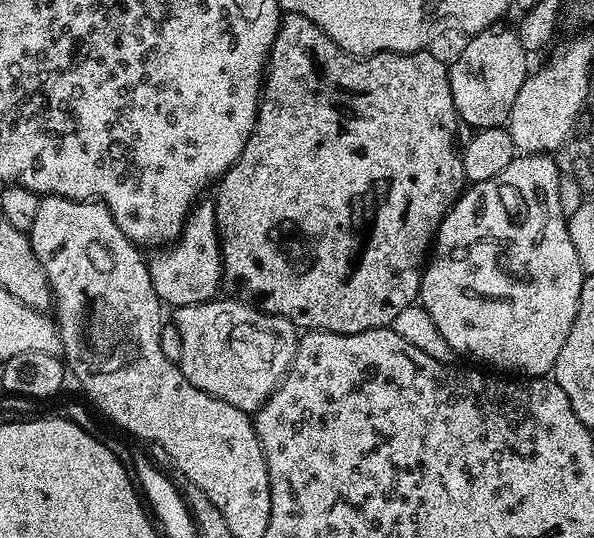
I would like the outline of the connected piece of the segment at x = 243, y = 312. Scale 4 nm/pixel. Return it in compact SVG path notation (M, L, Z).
M227 296L217 297L211 302L177 306L174 314L176 314L174 319L176 331L182 338L182 356L178 365L186 380L190 380L194 388L218 400L226 400L226 404L234 404L234 408L245 412L259 410L260 405L274 393L276 385L292 367L298 341L298 328L288 318L277 314L266 314L249 303L237 302Z

